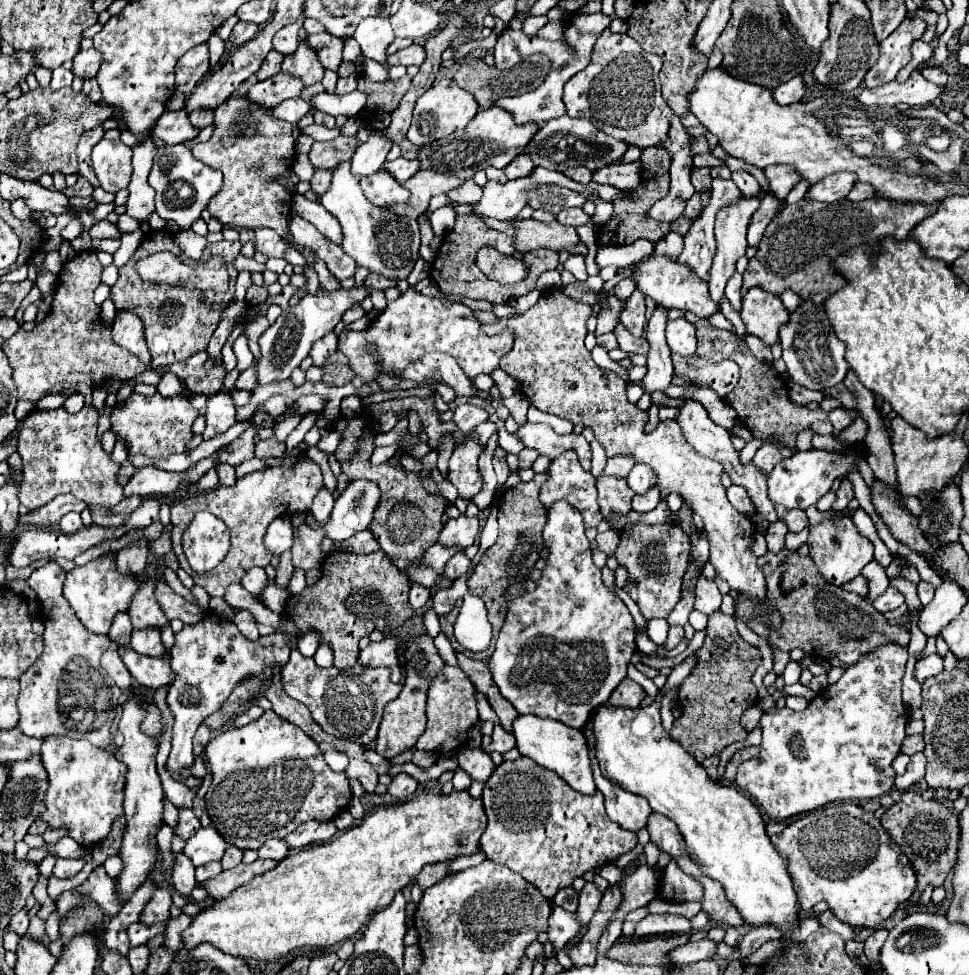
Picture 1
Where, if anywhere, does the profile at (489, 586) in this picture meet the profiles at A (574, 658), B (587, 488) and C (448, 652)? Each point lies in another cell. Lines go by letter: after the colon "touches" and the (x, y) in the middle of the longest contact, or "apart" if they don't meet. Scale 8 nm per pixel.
A: touches (503, 624)
B: touches (539, 492)
C: touches (449, 641)

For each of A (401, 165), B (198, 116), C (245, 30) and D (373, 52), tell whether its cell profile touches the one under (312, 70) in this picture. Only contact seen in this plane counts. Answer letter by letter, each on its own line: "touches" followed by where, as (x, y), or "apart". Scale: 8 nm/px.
A: apart
B: apart
C: apart
D: apart

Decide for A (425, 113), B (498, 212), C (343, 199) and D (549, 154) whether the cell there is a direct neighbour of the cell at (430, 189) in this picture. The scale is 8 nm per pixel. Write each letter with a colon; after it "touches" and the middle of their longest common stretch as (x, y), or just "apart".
A: apart
B: apart
C: touches (401, 215)
D: apart

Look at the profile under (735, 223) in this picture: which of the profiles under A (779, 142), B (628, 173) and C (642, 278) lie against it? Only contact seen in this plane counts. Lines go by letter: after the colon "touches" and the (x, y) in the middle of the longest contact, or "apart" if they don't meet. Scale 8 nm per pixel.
A: apart
B: apart
C: touches (711, 296)

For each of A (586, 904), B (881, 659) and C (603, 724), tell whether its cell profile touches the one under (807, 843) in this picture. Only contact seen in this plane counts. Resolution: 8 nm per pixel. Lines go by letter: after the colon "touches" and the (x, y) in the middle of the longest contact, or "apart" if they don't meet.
A: apart
B: touches (829, 804)
C: touches (787, 870)

